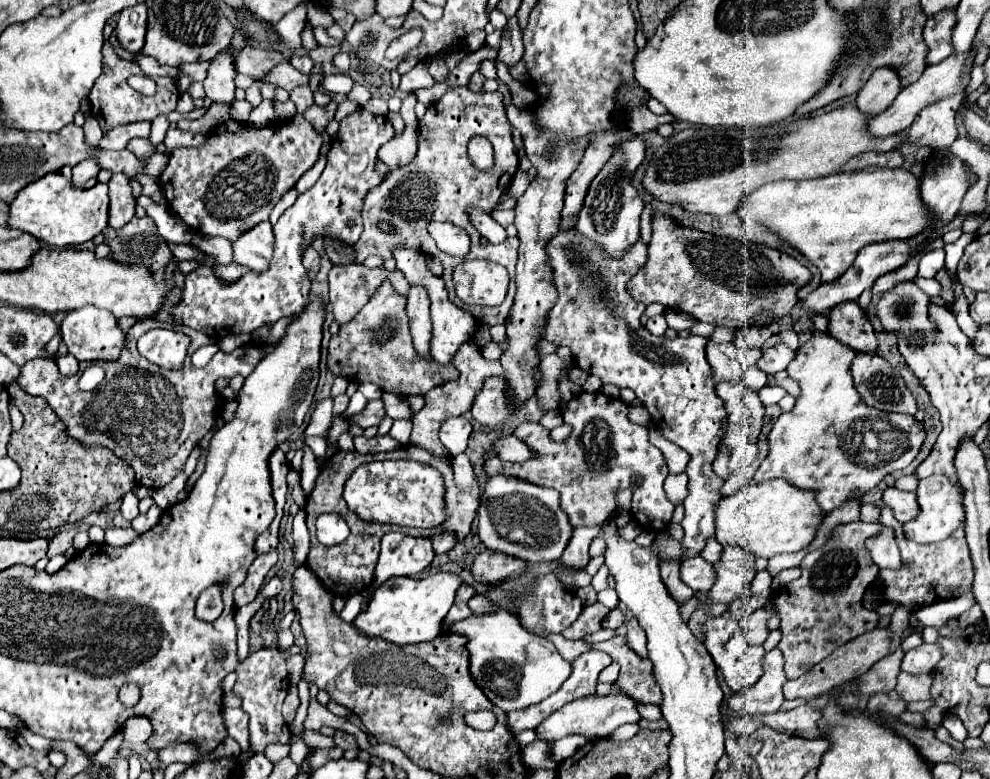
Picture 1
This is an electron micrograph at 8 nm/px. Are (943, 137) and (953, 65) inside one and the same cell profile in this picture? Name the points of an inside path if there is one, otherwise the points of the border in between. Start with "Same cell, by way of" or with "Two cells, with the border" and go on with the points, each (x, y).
Two cells, with the border (901, 133), (912, 125), (920, 110), (923, 110), (926, 106), (931, 106), (942, 98), (964, 92)

